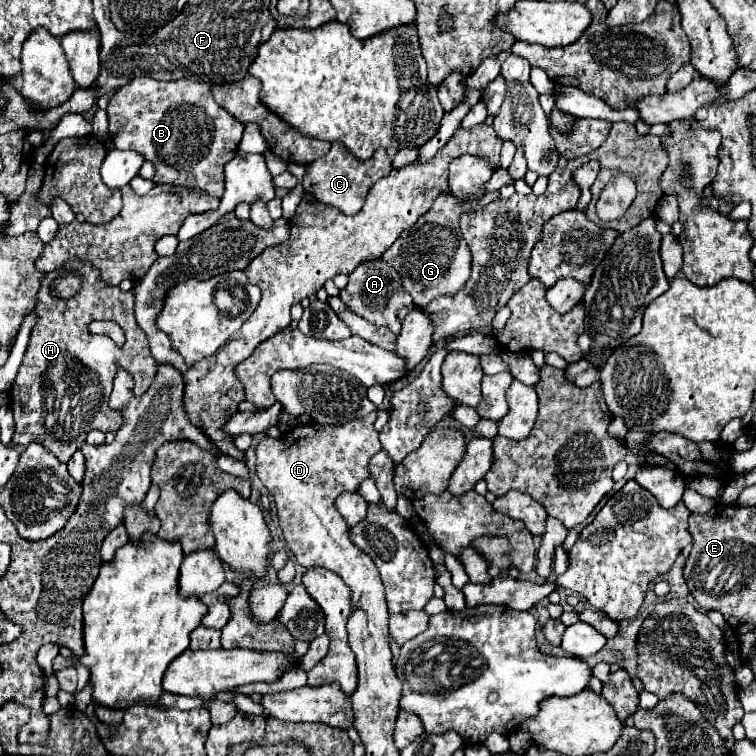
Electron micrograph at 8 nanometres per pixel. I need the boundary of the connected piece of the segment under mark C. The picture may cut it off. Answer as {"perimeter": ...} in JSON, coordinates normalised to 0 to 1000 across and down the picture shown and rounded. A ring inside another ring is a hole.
{"perimeter":[[[443,187],[443,189],[438,189],[438,197],[435,197],[433,205],[427,205],[425,210],[403,218],[403,224],[406,226],[403,226],[403,234],[401,234],[398,245],[403,247],[406,255],[411,255],[427,271],[443,274],[456,284],[470,284],[480,274],[485,253],[501,237],[507,237],[517,229],[517,210],[512,208],[509,197],[499,197],[491,210],[475,213],[454,194],[454,189]]]}

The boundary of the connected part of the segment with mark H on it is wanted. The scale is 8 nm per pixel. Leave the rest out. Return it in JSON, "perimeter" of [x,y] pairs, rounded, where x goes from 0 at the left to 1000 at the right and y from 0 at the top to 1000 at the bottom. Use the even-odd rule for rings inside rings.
{"perimeter":[[[91,345],[81,356],[60,364],[49,390],[49,427],[41,438],[41,448],[25,485],[25,493],[12,517],[12,536],[20,552],[17,583],[25,591],[38,586],[54,586],[81,612],[89,612],[94,602],[110,591],[118,570],[131,565],[147,565],[155,570],[163,560],[163,546],[149,546],[144,538],[144,520],[155,488],[163,485],[179,504],[179,525],[187,525],[202,507],[208,478],[200,472],[192,440],[184,435],[176,419],[176,388],[144,380],[134,372],[116,345]],[[99,358],[107,366],[107,385],[94,396],[78,396],[67,380],[75,366]],[[126,422],[147,422],[165,440],[165,456],[155,459],[139,443],[118,443],[115,430]]]}

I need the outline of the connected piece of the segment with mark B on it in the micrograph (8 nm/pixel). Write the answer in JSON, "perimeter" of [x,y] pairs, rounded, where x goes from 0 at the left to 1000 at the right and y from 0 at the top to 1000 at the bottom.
{"perimeter":[[[181,102],[168,115],[160,115],[157,123],[142,139],[144,152],[144,179],[155,197],[176,197],[192,205],[194,213],[205,218],[208,231],[202,242],[242,245],[253,250],[269,250],[282,261],[295,258],[295,218],[306,213],[306,205],[313,202],[313,192],[321,179],[321,163],[308,152],[292,144],[279,128],[279,112],[253,104],[237,107],[208,107],[194,102]]]}

